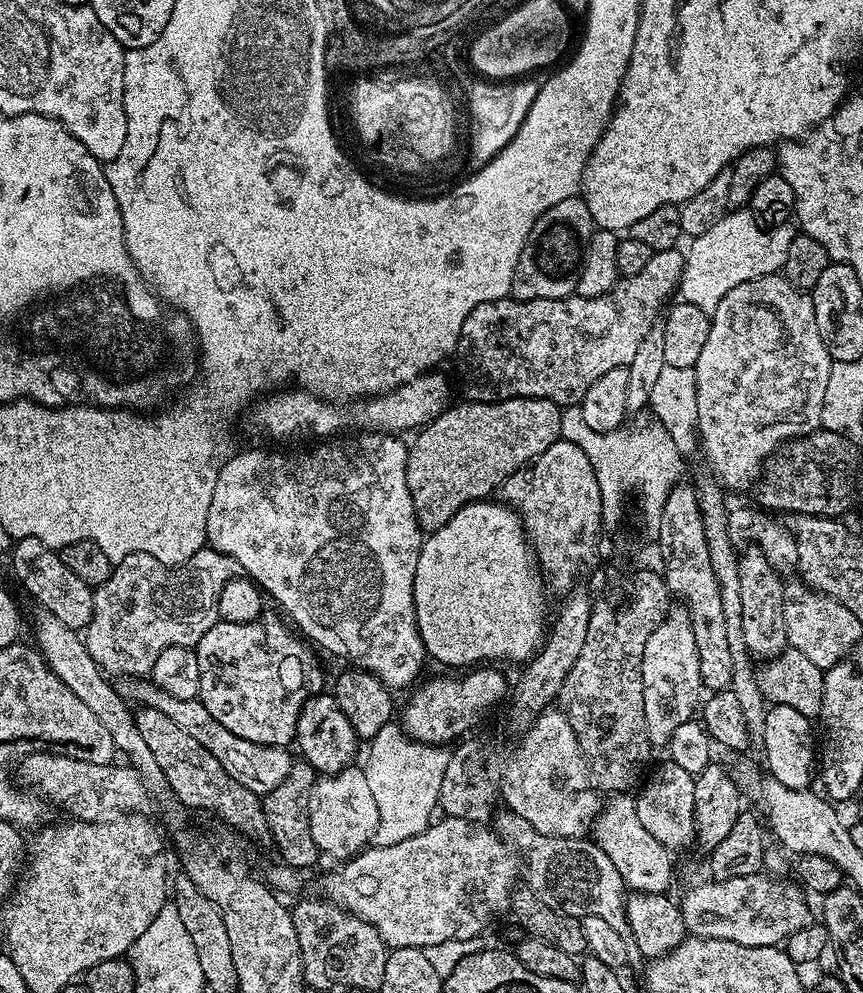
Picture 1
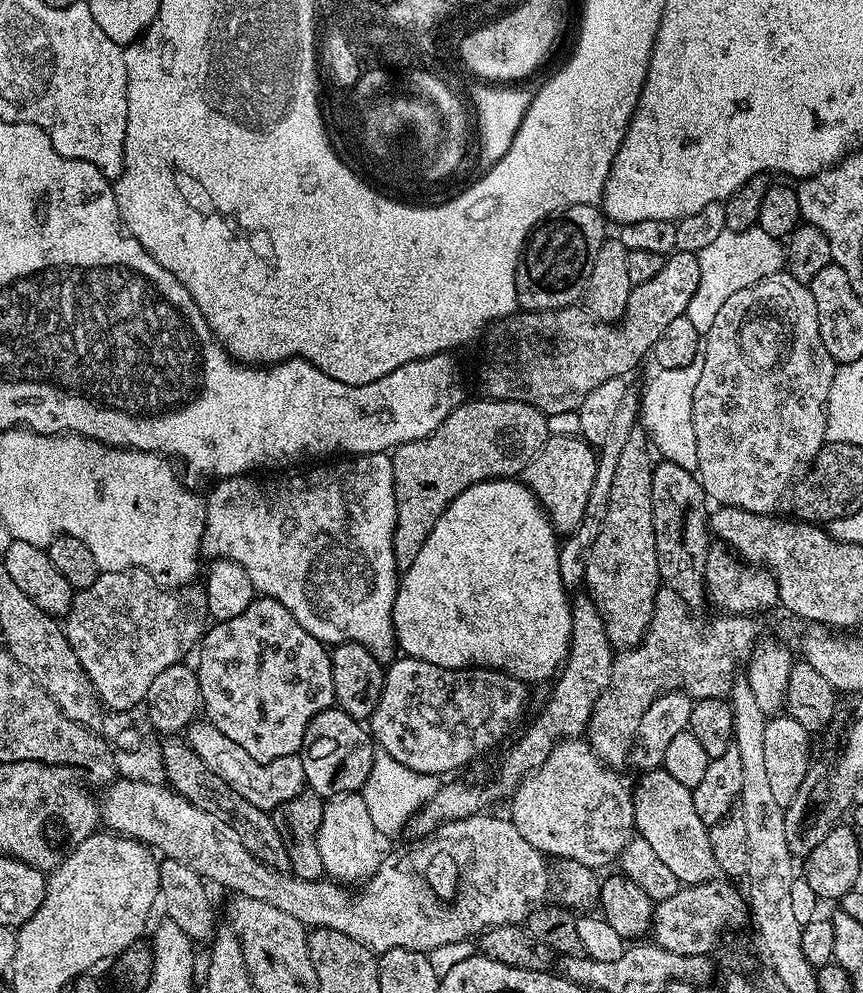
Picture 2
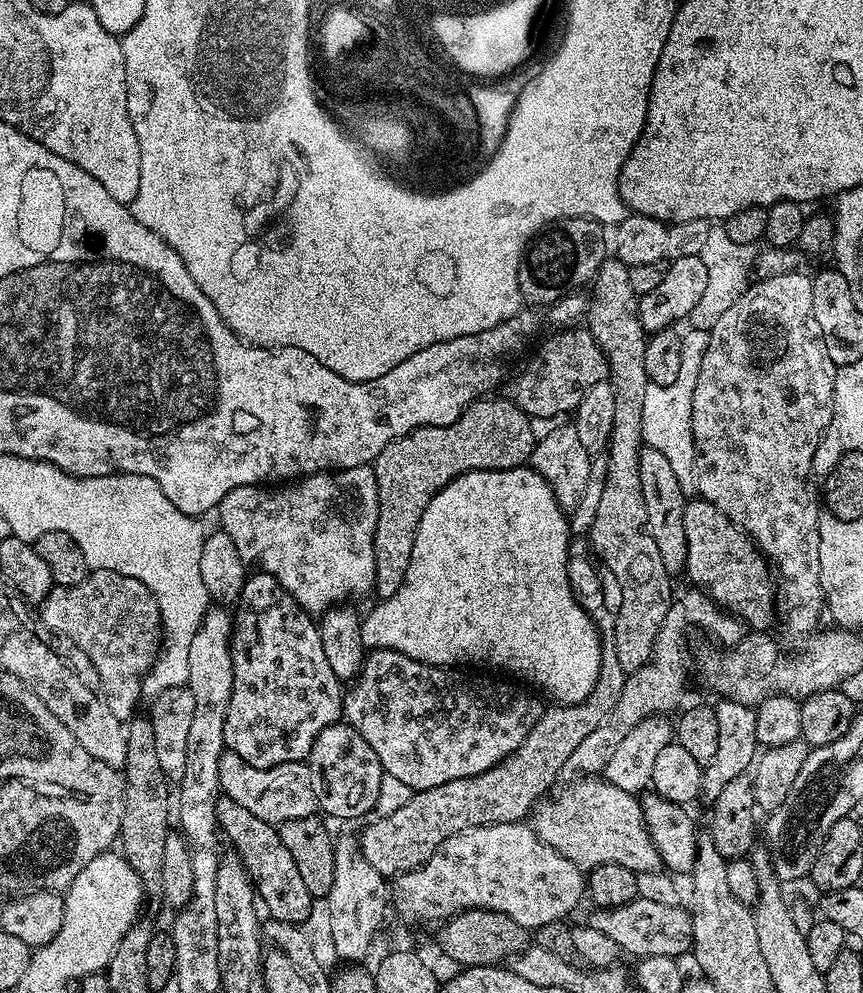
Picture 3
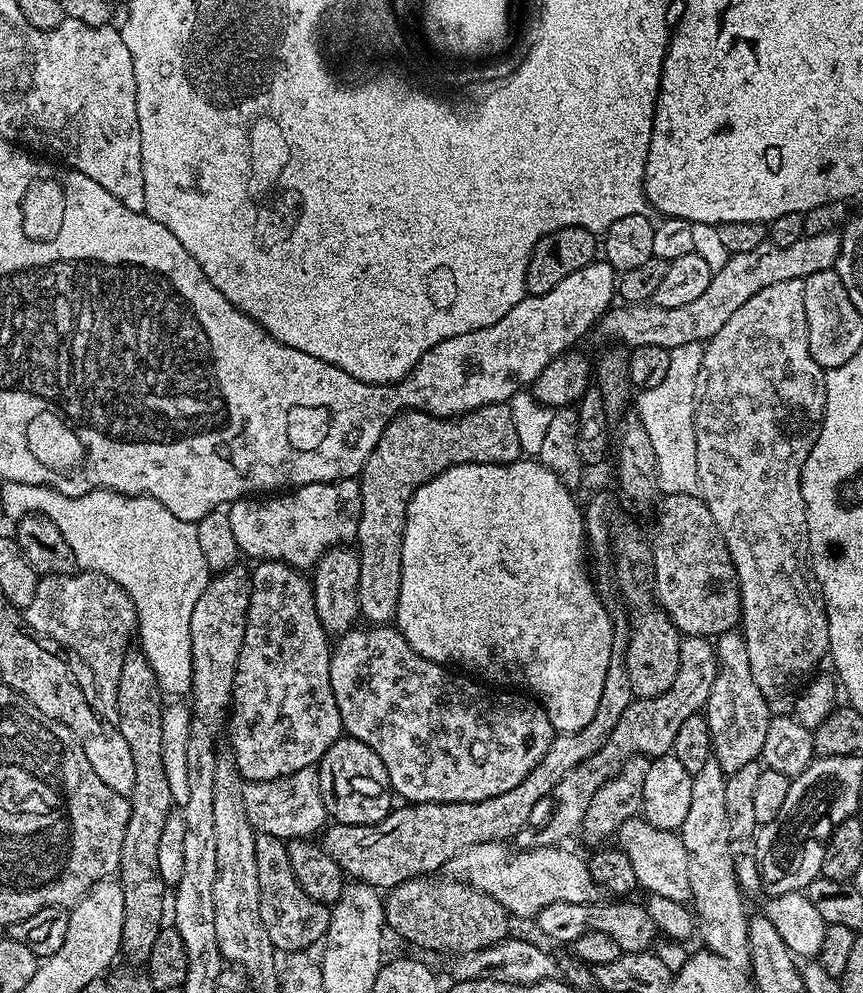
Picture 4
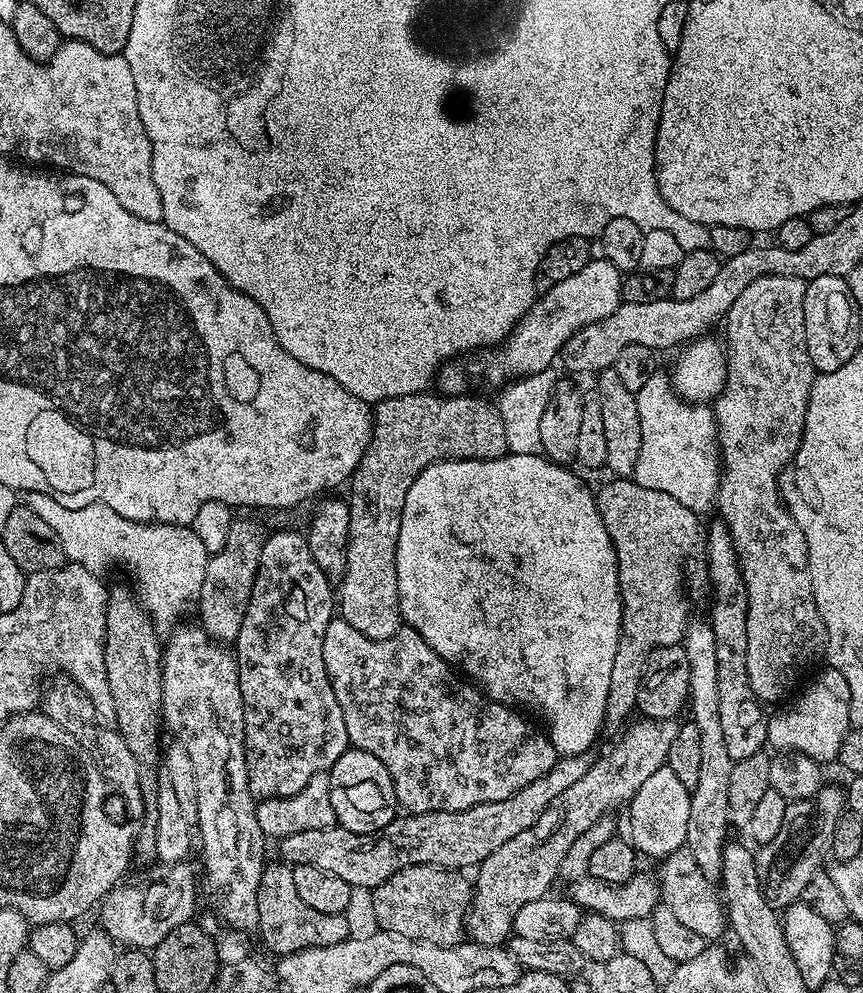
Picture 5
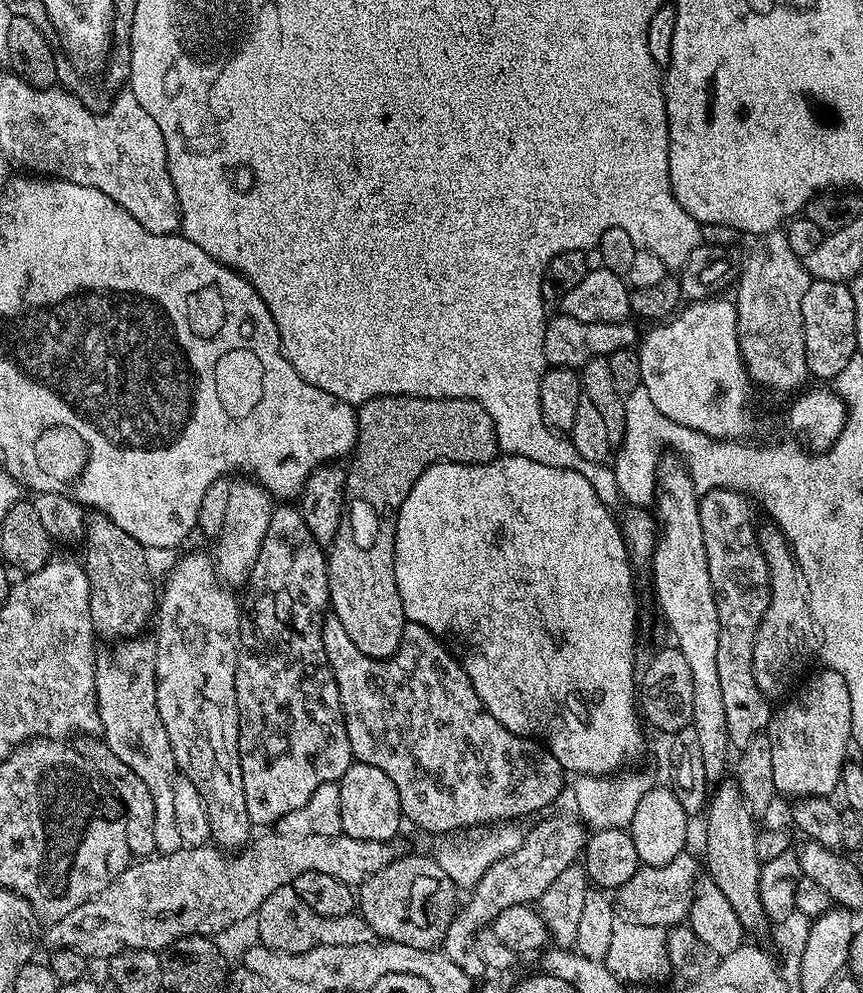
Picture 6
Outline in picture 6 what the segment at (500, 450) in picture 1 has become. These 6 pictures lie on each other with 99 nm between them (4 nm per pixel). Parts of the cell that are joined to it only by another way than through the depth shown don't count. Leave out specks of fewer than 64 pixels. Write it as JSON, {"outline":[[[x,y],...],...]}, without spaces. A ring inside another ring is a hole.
{"outline":[[[379,396],[359,405],[356,414],[356,446],[354,455],[351,457],[351,460],[353,459],[352,465],[347,465],[346,468],[348,477],[344,483],[344,517],[338,526],[336,537],[331,544],[327,545],[326,559],[328,562],[328,602],[331,615],[336,616],[338,622],[342,622],[342,630],[346,630],[346,635],[350,637],[350,642],[354,642],[354,646],[358,646],[358,650],[362,650],[362,654],[366,654],[375,660],[386,660],[389,656],[394,655],[400,645],[402,630],[406,621],[404,619],[404,611],[402,610],[402,598],[398,594],[396,571],[394,570],[394,562],[396,561],[396,519],[400,513],[402,502],[406,502],[406,494],[410,494],[414,482],[418,482],[418,478],[431,464],[441,462],[450,464],[485,464],[495,460],[499,455],[501,455],[500,443],[498,442],[496,427],[494,426],[494,418],[490,418],[490,414],[486,414],[486,410],[477,400],[431,400],[421,396]]]}

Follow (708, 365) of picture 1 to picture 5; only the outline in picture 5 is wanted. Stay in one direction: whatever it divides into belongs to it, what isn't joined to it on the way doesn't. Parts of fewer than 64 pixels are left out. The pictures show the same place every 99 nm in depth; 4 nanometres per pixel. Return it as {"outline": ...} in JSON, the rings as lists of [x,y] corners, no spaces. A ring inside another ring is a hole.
{"outline":[[[760,276],[738,294],[738,302],[730,306],[723,325],[722,343],[728,357],[728,373],[724,388],[714,401],[716,442],[720,445],[722,465],[715,507],[719,519],[728,527],[746,582],[746,674],[754,694],[768,706],[783,701],[797,687],[796,679],[819,656],[821,659],[828,643],[826,626],[814,602],[806,538],[802,538],[798,522],[794,522],[780,498],[780,476],[791,465],[797,440],[800,440],[801,423],[806,422],[814,379],[812,360],[804,341],[805,294],[805,281],[789,276]]]}

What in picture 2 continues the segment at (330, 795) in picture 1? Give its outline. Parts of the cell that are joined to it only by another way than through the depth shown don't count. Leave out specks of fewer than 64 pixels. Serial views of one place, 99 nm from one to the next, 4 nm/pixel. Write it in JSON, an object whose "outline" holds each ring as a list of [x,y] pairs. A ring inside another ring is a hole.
{"outline":[[[347,792],[345,796],[334,796],[325,803],[322,810],[322,826],[318,826],[316,837],[324,876],[345,886],[356,886],[371,878],[386,855],[385,837],[375,829],[360,792]]]}

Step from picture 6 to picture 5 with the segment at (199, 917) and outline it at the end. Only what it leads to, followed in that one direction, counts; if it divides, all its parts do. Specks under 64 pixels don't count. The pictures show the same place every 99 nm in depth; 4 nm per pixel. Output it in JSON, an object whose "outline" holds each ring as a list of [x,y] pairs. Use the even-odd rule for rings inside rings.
{"outline":[[[591,751],[579,752],[577,756],[560,756],[556,765],[542,774],[542,778],[530,782],[530,786],[518,790],[518,794],[502,802],[486,802],[482,806],[457,812],[404,814],[391,820],[380,832],[354,834],[339,826],[302,830],[302,834],[290,834],[279,841],[280,852],[285,856],[281,857],[292,866],[318,866],[318,870],[326,870],[342,878],[342,882],[351,884],[356,890],[375,890],[379,884],[386,882],[386,878],[398,874],[398,870],[406,866],[433,864],[439,868],[472,870],[490,858],[498,846],[530,830],[546,806],[550,806],[550,802],[554,802],[562,790],[570,790],[570,786],[574,786],[574,782],[578,782],[578,778],[590,770],[593,759]],[[188,862],[182,864],[157,863],[156,868],[150,868],[141,876],[134,877],[132,881],[129,879],[113,888],[99,905],[99,927],[111,940],[125,949],[151,950],[156,948],[158,942],[162,942],[162,938],[166,938],[166,934],[170,934],[170,930],[189,923],[195,917],[192,915],[196,912],[196,872],[190,865],[191,863]]]}

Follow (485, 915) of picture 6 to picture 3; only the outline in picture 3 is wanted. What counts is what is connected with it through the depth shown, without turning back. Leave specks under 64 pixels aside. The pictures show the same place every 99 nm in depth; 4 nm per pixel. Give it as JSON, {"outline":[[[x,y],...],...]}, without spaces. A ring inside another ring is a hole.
{"outline":[[[695,586],[689,587],[689,589],[683,594],[681,600],[679,597],[678,602],[673,603],[672,607],[668,609],[666,618],[662,622],[662,630],[658,630],[658,638],[654,642],[651,660],[643,664],[637,672],[625,675],[622,694],[618,697],[614,710],[610,710],[610,714],[606,714],[606,718],[602,718],[598,730],[593,730],[581,742],[578,750],[574,750],[574,754],[570,754],[570,758],[566,758],[565,773],[603,773],[606,762],[610,762],[610,754],[614,754],[614,750],[618,750],[618,742],[622,742],[622,738],[626,738],[626,734],[634,726],[638,726],[638,722],[642,722],[647,716],[672,714],[672,711],[675,713],[685,703],[683,700],[690,656],[684,644],[684,632],[690,626],[701,626],[704,630],[710,630],[725,649],[736,647],[745,636],[745,625],[739,619],[729,618],[719,605],[713,603],[707,592]]]}

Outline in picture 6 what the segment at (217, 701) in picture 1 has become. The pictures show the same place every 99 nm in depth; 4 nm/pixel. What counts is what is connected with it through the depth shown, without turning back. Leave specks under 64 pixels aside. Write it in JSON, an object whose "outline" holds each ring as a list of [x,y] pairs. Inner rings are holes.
{"outline":[[[288,502],[273,507],[270,526],[266,526],[266,538],[262,538],[262,550],[258,550],[258,562],[254,562],[252,572],[248,575],[246,591],[248,593],[242,596],[240,653],[236,659],[236,697],[238,698],[238,718],[240,719],[238,750],[242,766],[242,790],[246,790],[246,814],[251,818],[253,825],[268,824],[268,826],[272,826],[277,820],[290,814],[290,810],[298,810],[298,806],[306,806],[306,802],[310,802],[310,798],[314,794],[314,790],[318,790],[318,786],[339,782],[342,774],[346,774],[346,770],[354,762],[350,750],[350,738],[346,734],[346,722],[338,686],[332,668],[328,665],[326,650],[322,646],[322,626],[326,609],[329,607],[326,552],[314,538],[314,534],[310,534],[310,529],[307,528],[299,507]]]}

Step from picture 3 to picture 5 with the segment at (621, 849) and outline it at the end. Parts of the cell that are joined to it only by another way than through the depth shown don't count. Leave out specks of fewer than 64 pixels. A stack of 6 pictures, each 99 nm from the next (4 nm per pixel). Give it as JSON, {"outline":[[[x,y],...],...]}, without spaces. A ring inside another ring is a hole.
{"outline":[[[687,846],[677,849],[676,852],[669,854],[659,861],[660,872],[660,895],[662,902],[670,906],[694,934],[702,934],[706,942],[716,942],[723,932],[726,932],[726,904],[718,891],[717,885],[702,874],[702,866],[698,866],[698,858],[690,854]]]}

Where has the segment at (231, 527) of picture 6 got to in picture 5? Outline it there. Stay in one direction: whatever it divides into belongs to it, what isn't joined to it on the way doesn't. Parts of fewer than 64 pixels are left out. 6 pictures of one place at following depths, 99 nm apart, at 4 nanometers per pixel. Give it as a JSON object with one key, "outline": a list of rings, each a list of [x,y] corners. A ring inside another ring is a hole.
{"outline":[[[236,518],[232,521],[230,538],[226,538],[226,546],[209,555],[206,578],[202,578],[202,590],[198,597],[198,605],[200,604],[198,623],[208,631],[212,639],[235,642],[238,638],[238,630],[242,626],[242,618],[250,602],[254,578],[258,574],[258,558],[263,545],[262,532],[259,532],[250,521]]]}

